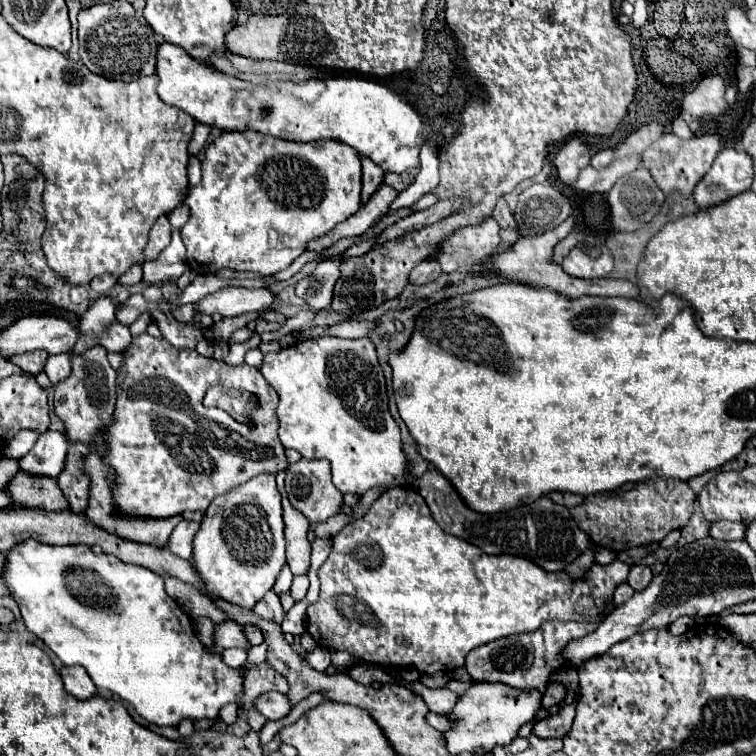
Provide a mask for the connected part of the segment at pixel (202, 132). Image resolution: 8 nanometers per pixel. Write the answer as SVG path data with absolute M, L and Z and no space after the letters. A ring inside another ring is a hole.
M196 122L194 133L188 146L188 152L191 156L197 156L197 154L204 147L208 140L211 129L212 128L206 124Z

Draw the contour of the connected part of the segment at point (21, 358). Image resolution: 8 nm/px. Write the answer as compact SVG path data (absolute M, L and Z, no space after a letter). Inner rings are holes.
M36 349L36 351L30 351L30 353L18 353L16 357L10 357L10 361L16 363L18 367L22 367L26 373L38 375L44 369L46 357L48 357L48 353Z

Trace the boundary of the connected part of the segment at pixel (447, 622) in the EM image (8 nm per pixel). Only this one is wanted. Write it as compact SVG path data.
M396 487L384 491L362 519L334 535L332 553L318 569L320 599L306 609L306 631L322 649L344 649L366 663L398 669L414 667L432 675L448 667L462 667L468 651L478 645L536 631L544 619L594 621L602 613L604 601L612 599L614 589L628 579L628 573L626 563L612 561L604 567L594 565L586 579L572 581L564 571L548 573L524 557L488 555L480 547L444 533L418 491Z

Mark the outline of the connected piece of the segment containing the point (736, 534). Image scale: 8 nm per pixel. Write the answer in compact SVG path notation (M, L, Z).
M716 521L712 523L712 529L710 529L710 535L716 537L716 539L744 539L746 535L746 525L744 523L734 523L734 521Z

